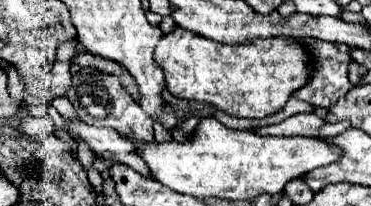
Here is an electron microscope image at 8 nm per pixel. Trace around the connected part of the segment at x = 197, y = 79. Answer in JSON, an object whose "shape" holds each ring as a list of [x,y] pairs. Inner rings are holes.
{"shape":[[[178,25],[168,35],[162,35],[154,49],[154,61],[162,67],[168,91],[174,97],[204,101],[228,115],[248,119],[262,119],[282,111],[290,95],[306,85],[310,77],[306,59],[308,55],[302,51],[302,45],[286,37],[226,45],[198,37]]]}

